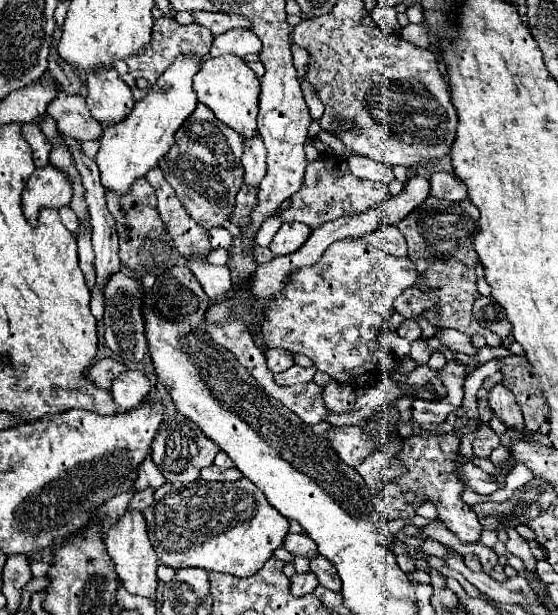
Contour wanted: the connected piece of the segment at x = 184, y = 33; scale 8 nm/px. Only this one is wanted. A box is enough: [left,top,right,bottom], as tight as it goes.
[112,16,212,100]

